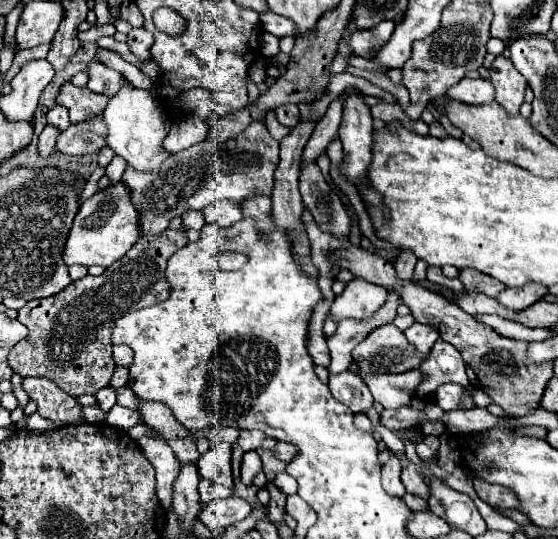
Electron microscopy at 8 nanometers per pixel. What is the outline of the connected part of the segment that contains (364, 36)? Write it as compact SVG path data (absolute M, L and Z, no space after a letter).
M386 20L386 22L380 22L374 30L358 30L358 32L354 32L352 38L350 38L350 46L352 46L356 56L370 58L370 50L380 48L384 42L388 42L392 32L394 32L394 22Z

